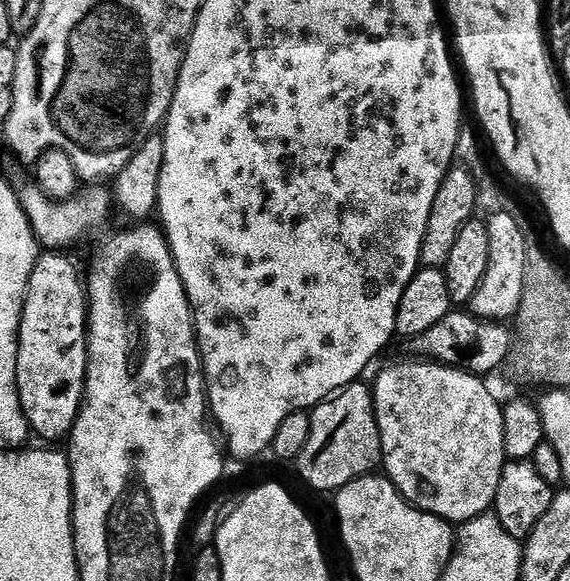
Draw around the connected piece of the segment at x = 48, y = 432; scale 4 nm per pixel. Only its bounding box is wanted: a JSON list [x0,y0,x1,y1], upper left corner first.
[16,253,88,439]

